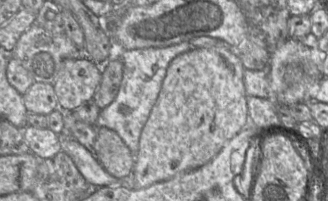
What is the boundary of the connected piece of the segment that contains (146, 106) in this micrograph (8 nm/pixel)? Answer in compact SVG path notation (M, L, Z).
M184 41L167 47L120 50L115 55L123 62L123 77L113 102L101 109L97 127L107 127L119 134L130 151L135 155L139 150L142 129L147 122L153 105L159 95L169 63L178 55L193 49L190 42Z

